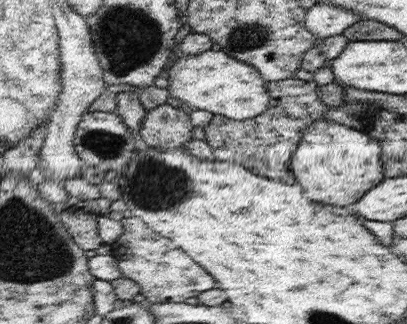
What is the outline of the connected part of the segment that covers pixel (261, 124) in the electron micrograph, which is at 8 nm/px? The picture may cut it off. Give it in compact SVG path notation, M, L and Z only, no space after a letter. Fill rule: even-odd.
M295 76L269 81L267 90L270 101L262 114L245 120L214 114L212 121L203 126L205 141L212 149L213 159L245 166L250 172L268 179L278 179L290 185L296 183L288 165L290 157L296 151L305 127L314 120L324 118L328 111L327 105L319 98L318 88L315 80L302 81Z

